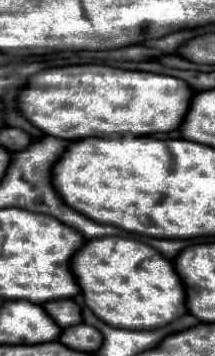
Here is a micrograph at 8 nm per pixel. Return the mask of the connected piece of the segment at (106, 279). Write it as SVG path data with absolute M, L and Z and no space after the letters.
M122 236L86 240L82 250L70 260L70 270L82 290L86 306L110 326L148 330L186 314L182 282L178 282L170 260L140 240Z

